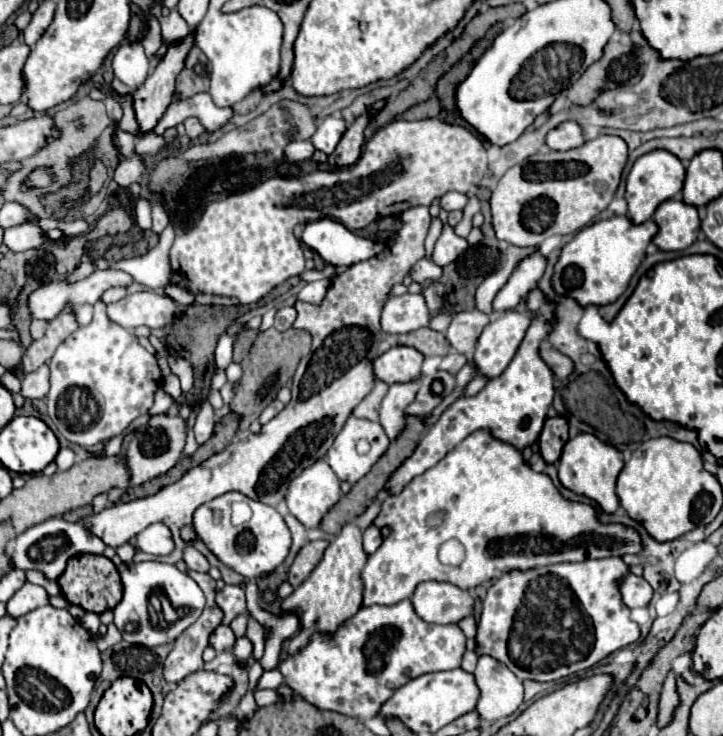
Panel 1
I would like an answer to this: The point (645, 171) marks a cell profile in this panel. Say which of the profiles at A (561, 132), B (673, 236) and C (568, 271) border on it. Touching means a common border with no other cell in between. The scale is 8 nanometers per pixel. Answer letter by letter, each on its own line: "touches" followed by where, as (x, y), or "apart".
A: apart
B: touches (661, 203)
C: touches (637, 223)

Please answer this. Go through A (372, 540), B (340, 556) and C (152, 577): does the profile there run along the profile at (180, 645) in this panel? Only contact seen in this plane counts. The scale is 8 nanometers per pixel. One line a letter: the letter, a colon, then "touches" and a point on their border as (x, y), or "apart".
A: apart
B: apart
C: touches (204, 605)

